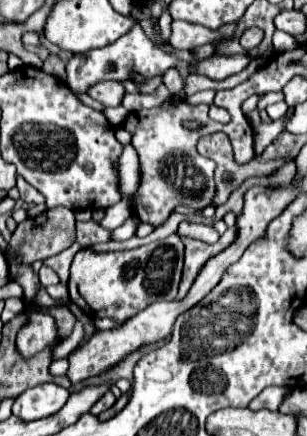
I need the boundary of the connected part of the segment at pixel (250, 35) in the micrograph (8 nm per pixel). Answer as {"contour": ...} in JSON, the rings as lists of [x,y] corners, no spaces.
{"contour":[[[249,28],[249,30],[245,30],[243,36],[241,36],[241,46],[243,46],[245,50],[253,50],[253,48],[259,46],[261,38],[263,38],[263,32],[261,32],[259,28]]]}

